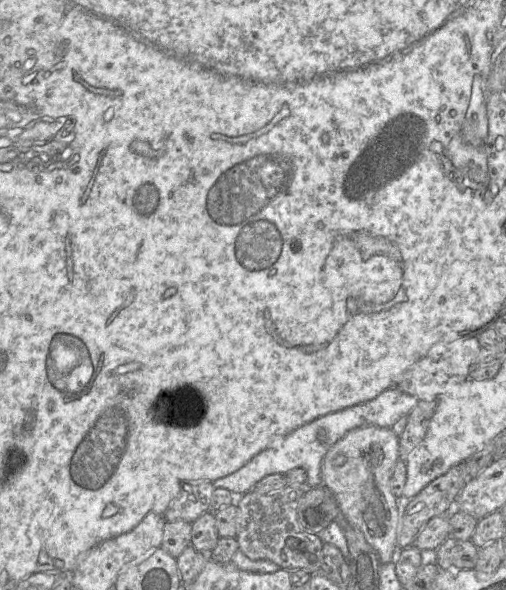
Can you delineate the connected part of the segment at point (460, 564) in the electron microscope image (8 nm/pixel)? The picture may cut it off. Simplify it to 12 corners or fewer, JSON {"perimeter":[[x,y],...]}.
{"perimeter":[[448,537],[436,550],[440,570],[475,567],[471,540]]}

